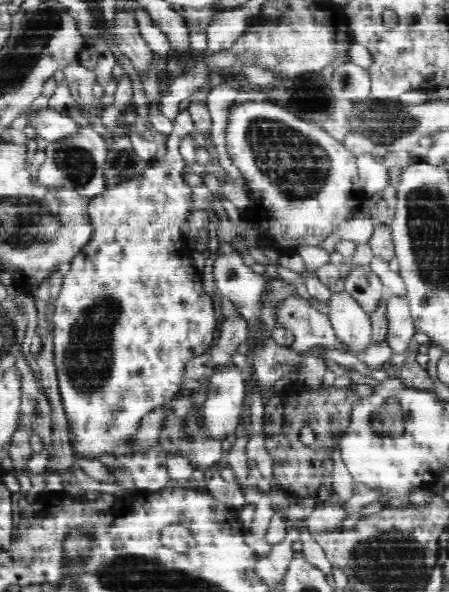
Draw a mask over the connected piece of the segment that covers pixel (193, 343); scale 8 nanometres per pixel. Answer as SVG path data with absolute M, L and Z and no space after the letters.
M188 109L180 111L175 116L172 132L168 135L166 154L161 159L153 160L145 167L145 171L139 172L133 179L122 180L121 183L115 184L113 188L106 189L101 195L96 195L89 201L88 214L93 224L92 239L70 263L62 281L62 289L57 295L52 316L54 364L56 365L59 390L68 423L70 447L75 459L77 459L78 453L83 459L95 461L99 455L105 455L105 447L113 447L115 443L121 443L121 439L125 439L125 435L129 435L129 431L133 431L133 435L135 435L144 415L151 413L156 407L168 404L182 391L185 363L210 349L217 323L214 301L203 290L203 276L194 270L194 267L189 263L191 252L186 249L185 240L181 233L181 227L186 225L187 216L193 207L192 188L183 182L181 176L183 168L187 167L187 164L180 154L180 143L185 136L193 132L193 127L194 123Z

